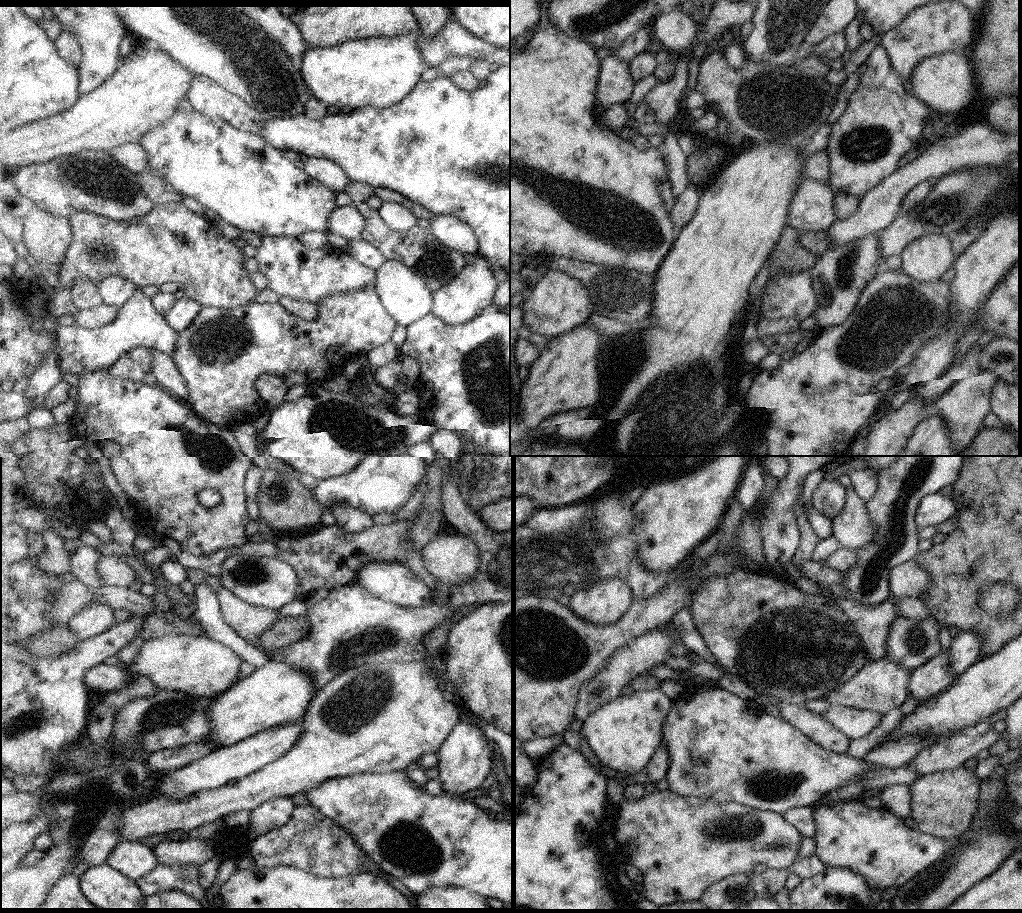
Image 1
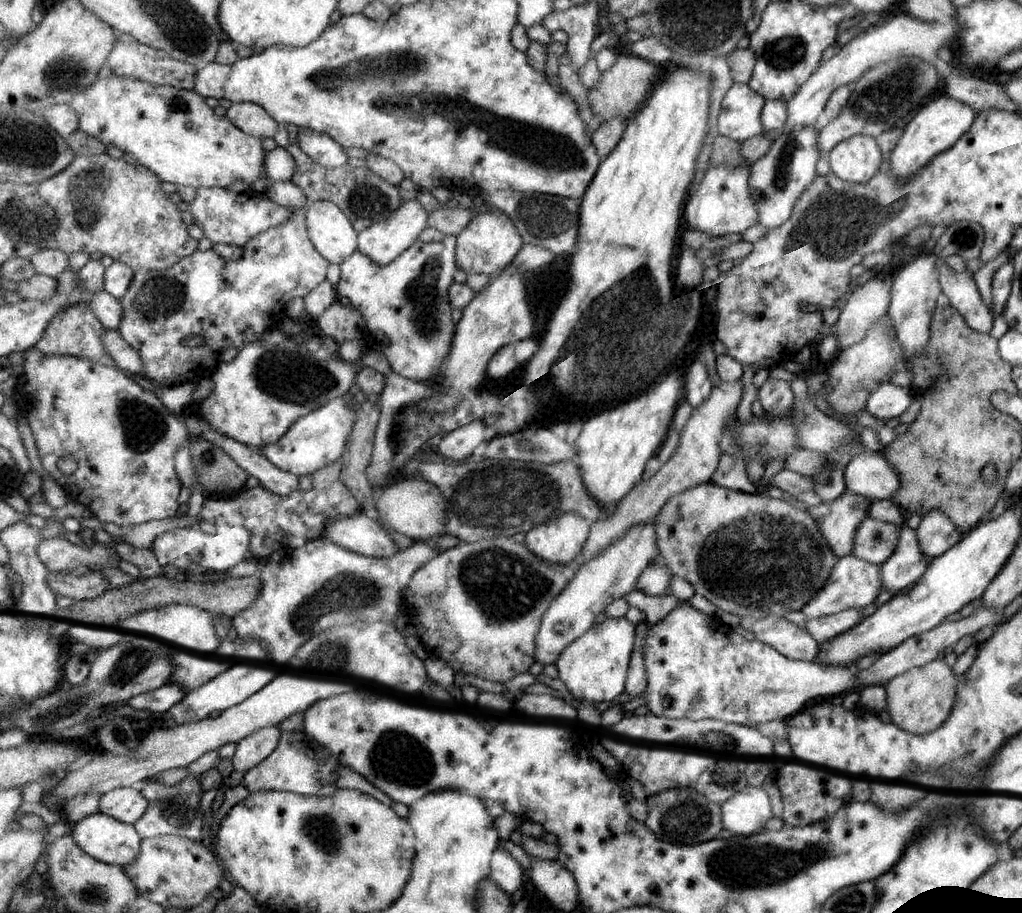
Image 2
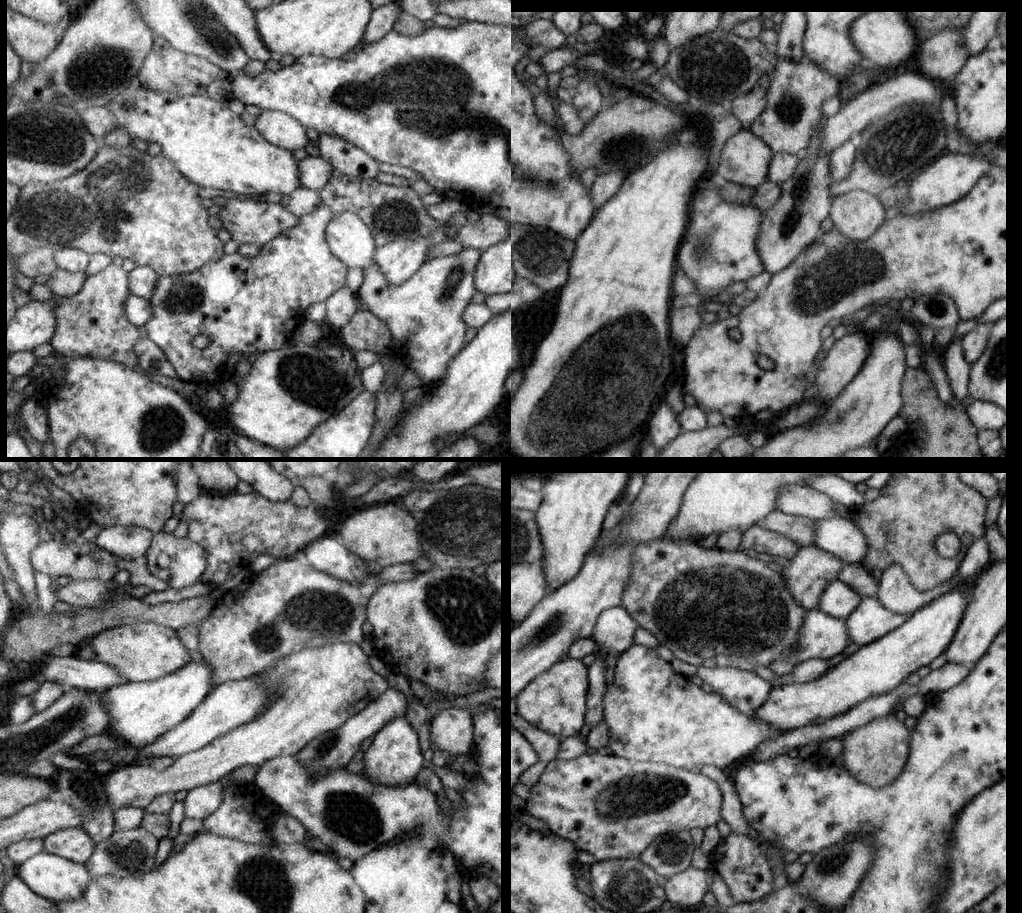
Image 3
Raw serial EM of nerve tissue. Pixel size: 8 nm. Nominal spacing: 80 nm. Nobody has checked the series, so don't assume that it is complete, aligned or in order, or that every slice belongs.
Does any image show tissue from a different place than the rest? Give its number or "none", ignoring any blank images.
none

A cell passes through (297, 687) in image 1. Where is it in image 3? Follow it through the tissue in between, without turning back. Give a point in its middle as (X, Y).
(143, 711)

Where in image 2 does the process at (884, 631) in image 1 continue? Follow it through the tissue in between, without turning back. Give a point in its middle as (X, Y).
(838, 519)

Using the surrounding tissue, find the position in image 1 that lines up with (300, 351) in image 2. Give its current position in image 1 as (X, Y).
(361, 399)

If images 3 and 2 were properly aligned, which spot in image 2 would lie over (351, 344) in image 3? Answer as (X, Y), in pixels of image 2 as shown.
(332, 332)

